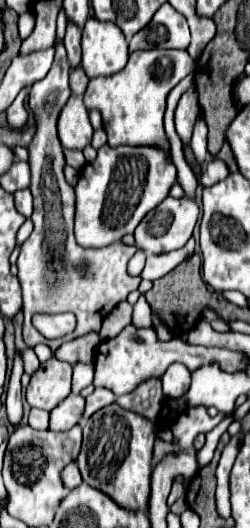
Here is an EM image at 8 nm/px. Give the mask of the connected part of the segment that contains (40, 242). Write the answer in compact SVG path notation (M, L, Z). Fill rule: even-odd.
M55 41L55 61L47 77L37 81L31 87L29 109L37 121L37 133L29 145L29 165L33 171L31 193L33 193L33 233L21 245L21 255L17 259L19 281L23 293L23 339L29 347L37 343L49 345L53 351L73 337L81 337L89 331L99 331L103 319L111 313L115 305L127 299L127 295L139 287L141 277L127 273L127 263L135 255L137 247L125 243L113 243L103 249L83 249L77 245L73 235L73 211L75 211L75 193L63 177L63 151L57 139L57 117L71 95L69 89L69 61L63 47L63 41ZM85 265L85 271L81 267ZM71 311L77 315L77 329L61 339L45 339L31 323L35 313L65 313Z

